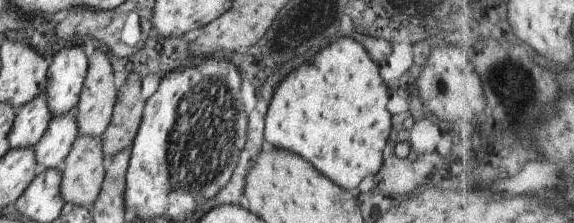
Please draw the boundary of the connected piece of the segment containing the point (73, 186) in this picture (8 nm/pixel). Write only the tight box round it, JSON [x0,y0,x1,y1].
[59,135,105,207]

